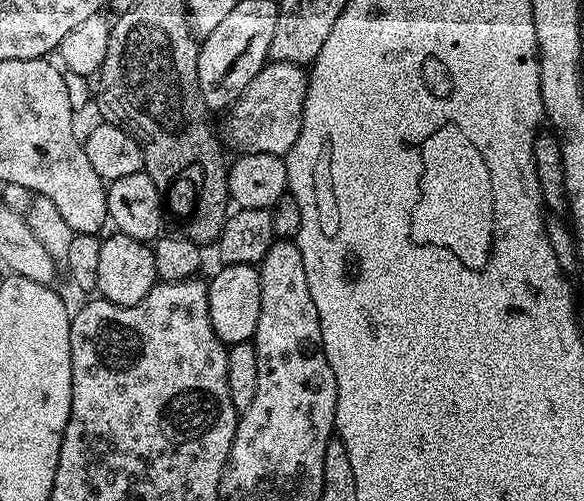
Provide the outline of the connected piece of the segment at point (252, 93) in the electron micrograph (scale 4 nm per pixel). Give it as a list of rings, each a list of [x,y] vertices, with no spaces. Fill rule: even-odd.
[[[272,60],[264,65],[261,72],[250,82],[244,93],[232,105],[224,120],[223,135],[237,149],[237,153],[253,152],[254,154],[274,154],[287,157],[288,151],[294,146],[298,134],[302,130],[302,110],[308,93],[308,75],[301,65],[291,64],[288,60]]]

